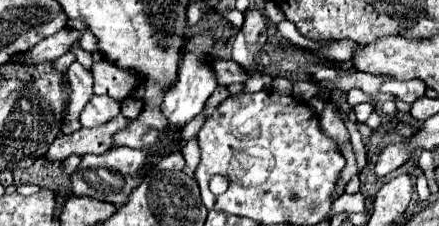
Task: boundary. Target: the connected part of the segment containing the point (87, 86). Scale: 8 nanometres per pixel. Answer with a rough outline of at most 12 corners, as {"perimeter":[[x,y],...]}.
{"perimeter":[[80,63],[66,71],[72,95],[62,133],[82,125],[80,111],[92,99],[92,79]]}

